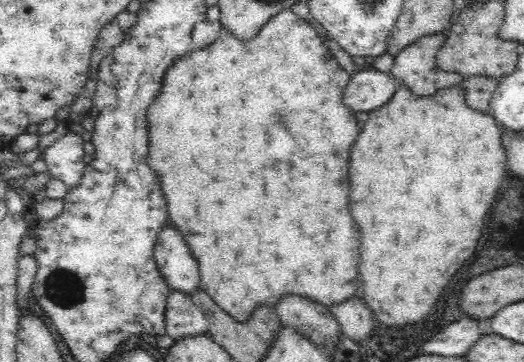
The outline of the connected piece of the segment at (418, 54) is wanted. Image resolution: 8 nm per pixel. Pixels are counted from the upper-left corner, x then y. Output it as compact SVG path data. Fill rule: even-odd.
M442 32L420 37L411 46L395 56L389 74L401 79L413 93L429 94L437 89L459 86L465 78L454 72L445 72L437 66L437 53L445 44Z

